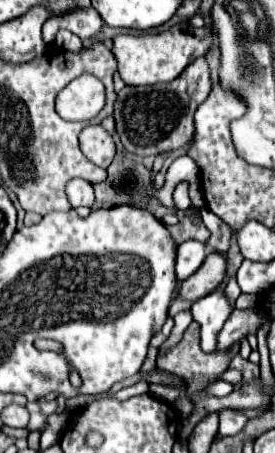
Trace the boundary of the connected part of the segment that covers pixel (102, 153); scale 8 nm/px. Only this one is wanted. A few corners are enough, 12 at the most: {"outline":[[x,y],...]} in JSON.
{"outline":[[102,125],[80,133],[80,149],[102,169],[116,151]]}

